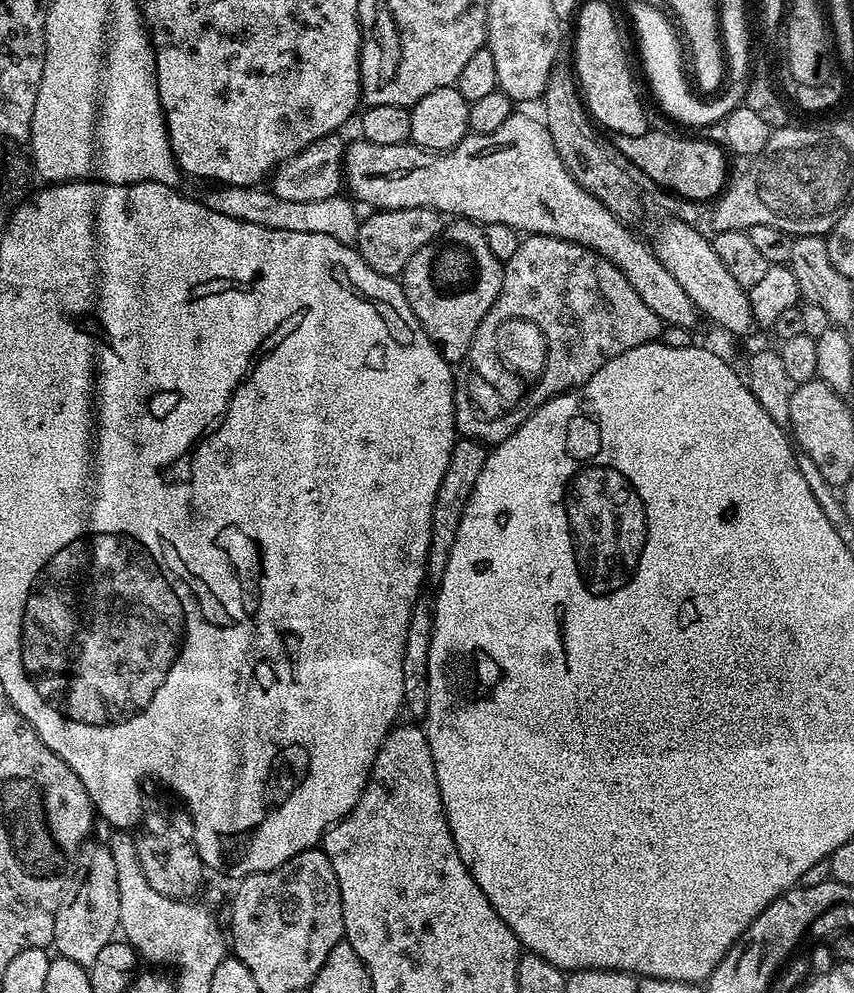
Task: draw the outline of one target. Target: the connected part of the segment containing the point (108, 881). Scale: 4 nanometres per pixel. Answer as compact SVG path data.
M85 842L76 855L76 869L72 881L62 894L58 914L54 918L52 944L61 956L78 962L78 966L89 968L102 949L117 939L119 922L119 896L117 871L107 843Z

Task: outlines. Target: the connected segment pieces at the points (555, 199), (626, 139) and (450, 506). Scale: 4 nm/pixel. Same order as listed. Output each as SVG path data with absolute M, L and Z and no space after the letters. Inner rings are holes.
M520 110L513 111L510 118L506 118L506 122L502 122L502 126L498 126L498 130L494 130L494 134L469 134L465 136L462 142L458 142L458 146L447 148L445 152L431 152L429 148L419 148L418 145L411 142L399 144L398 146L378 146L374 142L363 138L356 138L356 141L349 143L344 149L344 179L346 188L349 193L361 205L372 204L376 210L402 210L403 208L433 208L434 211L443 214L448 218L463 218L471 220L481 226L490 223L501 223L503 226L508 226L516 229L520 234L531 234L533 236L553 236L554 238L562 238L569 240L575 244L580 244L583 248L594 250L602 258L606 258L618 270L622 270L622 274L626 274L626 278L630 282L630 286L634 286L634 290L638 290L638 298L642 298L642 302L646 302L646 306L650 306L650 310L654 310L654 314L665 325L673 328L695 329L696 320L698 321L698 313L694 302L690 302L690 298L686 295L686 290L682 290L682 286L678 286L678 282L670 274L670 270L666 270L666 266L662 266L662 262L657 258L655 251L651 247L648 248L642 244L638 237L632 236L633 229L625 223L621 223L618 217L613 214L610 209L607 209L602 201L591 196L586 190L578 184L571 176L570 170L562 162L558 152L554 148L554 142L551 141L551 136L545 128L543 119L532 116L527 116L526 113Z
M649 130L637 136L622 134L621 136L616 136L614 142L616 142L617 150L646 179L653 180L656 186L678 196L708 202L713 198L719 197L726 187L726 179L724 180L724 172L726 173L726 152L719 143L716 143L716 145L711 144L708 140L691 140L688 136L675 136L672 132L655 132L655 130Z
M467 438L457 439L454 450L450 450L450 462L446 462L446 474L442 474L442 482L434 494L434 506L430 514L430 546L426 569L429 581L439 582L442 574L446 574L450 550L454 550L454 538L458 538L458 522L462 522L466 502L470 502L470 494L474 494L474 482L478 482L478 474L482 474L482 466L486 466L488 454L489 449L479 440Z

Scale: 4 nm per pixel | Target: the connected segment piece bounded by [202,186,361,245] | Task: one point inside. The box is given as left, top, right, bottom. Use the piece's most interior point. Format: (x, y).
(336, 217)

